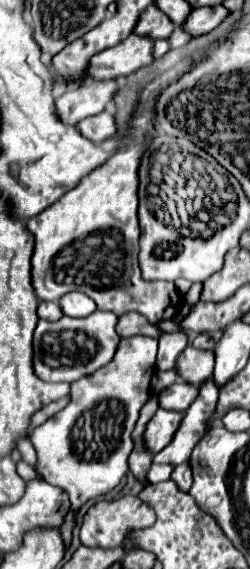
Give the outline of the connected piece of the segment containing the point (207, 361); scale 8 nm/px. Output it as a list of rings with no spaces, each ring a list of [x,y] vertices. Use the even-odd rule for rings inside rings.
[[[187,346],[177,358],[177,374],[189,384],[201,384],[213,374],[213,352]]]

